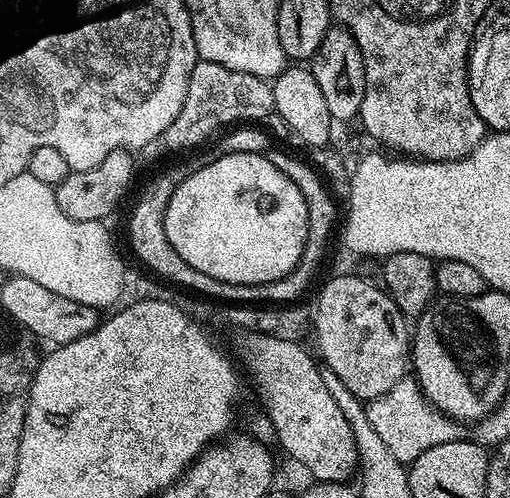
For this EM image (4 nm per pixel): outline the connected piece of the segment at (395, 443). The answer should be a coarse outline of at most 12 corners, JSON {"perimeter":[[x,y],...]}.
{"perimeter":[[405,375],[367,402],[374,432],[410,463],[461,426]]}

